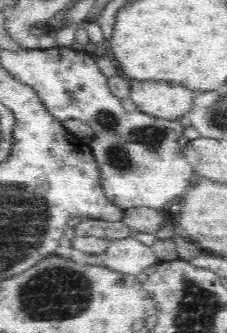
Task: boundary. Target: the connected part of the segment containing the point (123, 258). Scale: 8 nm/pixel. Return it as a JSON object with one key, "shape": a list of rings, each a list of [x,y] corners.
{"shape":[[[132,236],[112,242],[104,254],[107,257],[104,266],[128,275],[138,275],[139,273],[144,272],[148,266],[152,266],[152,264],[158,262],[157,257],[154,255],[151,248],[145,246],[142,242],[139,242]]]}

